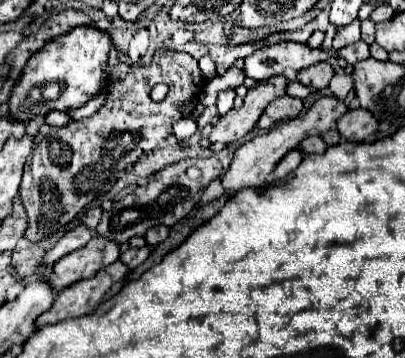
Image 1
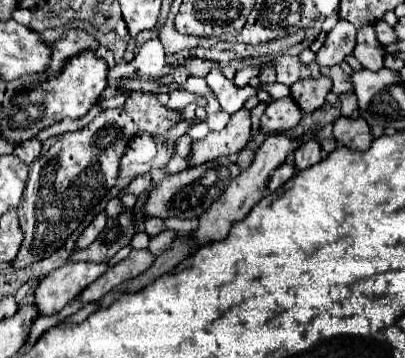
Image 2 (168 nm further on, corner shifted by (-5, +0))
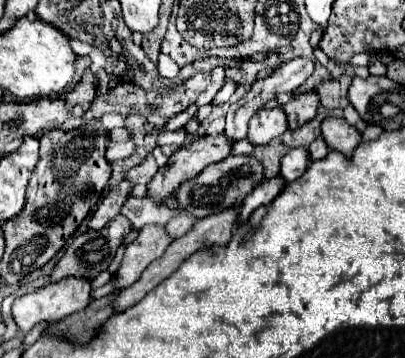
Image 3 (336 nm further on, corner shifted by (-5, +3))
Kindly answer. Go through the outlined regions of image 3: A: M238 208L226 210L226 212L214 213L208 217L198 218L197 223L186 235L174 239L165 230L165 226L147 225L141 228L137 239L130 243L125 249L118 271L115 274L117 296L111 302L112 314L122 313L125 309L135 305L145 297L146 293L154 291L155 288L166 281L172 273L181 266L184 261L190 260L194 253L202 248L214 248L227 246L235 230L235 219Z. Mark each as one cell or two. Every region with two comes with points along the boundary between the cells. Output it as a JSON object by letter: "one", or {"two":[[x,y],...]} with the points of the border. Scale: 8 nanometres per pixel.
{"A":{"two":[[174,240],[133,282],[117,290]]}}

